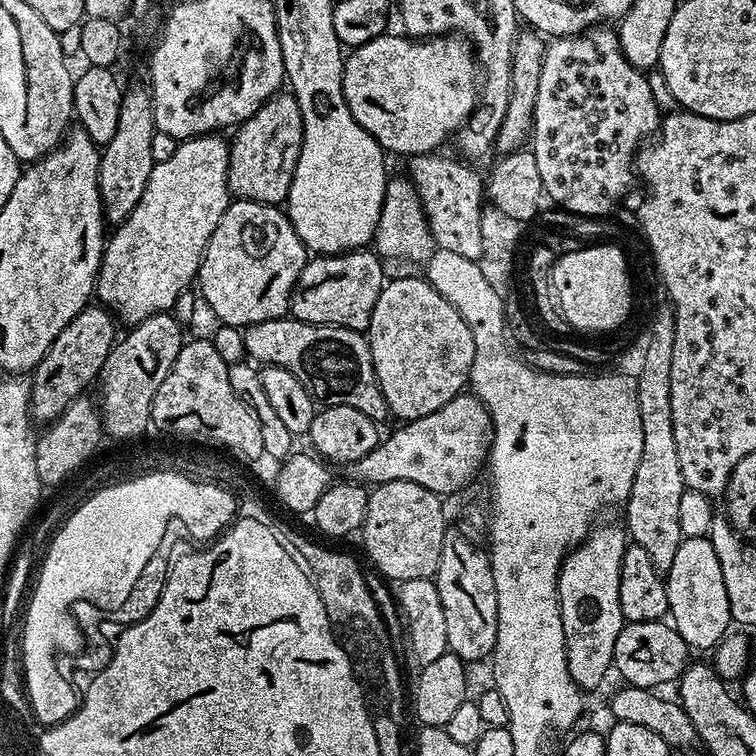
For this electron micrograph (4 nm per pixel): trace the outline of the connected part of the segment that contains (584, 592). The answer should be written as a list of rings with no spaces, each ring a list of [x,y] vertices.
[[[600,524],[593,527],[587,539],[571,550],[560,566],[556,593],[562,614],[567,669],[571,680],[586,692],[598,687],[608,670],[611,671],[614,646],[626,623],[618,587],[621,586],[621,562],[628,536],[625,529],[618,526]]]

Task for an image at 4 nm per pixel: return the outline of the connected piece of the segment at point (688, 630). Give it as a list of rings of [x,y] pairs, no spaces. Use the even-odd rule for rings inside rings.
[[[707,535],[685,536],[678,546],[678,554],[674,554],[670,570],[666,573],[666,587],[671,623],[689,649],[715,649],[716,645],[729,635],[730,625],[733,623],[729,598],[718,557]]]

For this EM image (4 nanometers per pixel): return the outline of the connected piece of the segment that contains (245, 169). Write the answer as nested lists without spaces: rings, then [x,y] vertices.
[[[271,96],[252,117],[235,129],[236,137],[231,137],[228,145],[229,193],[244,202],[283,205],[298,166],[298,154],[302,154],[303,133],[302,110],[295,96]]]

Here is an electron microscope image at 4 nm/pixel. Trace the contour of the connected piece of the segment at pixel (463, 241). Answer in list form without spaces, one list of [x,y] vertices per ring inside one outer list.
[[[429,150],[425,155],[416,155],[409,159],[408,173],[409,180],[416,188],[419,200],[423,204],[423,212],[427,214],[427,222],[431,228],[431,234],[435,238],[437,247],[453,251],[471,260],[480,260],[483,254],[482,238],[486,235],[486,228],[482,224],[482,206],[486,196],[486,182],[472,168],[462,164],[463,161],[452,160],[444,155],[446,153],[436,150]]]

